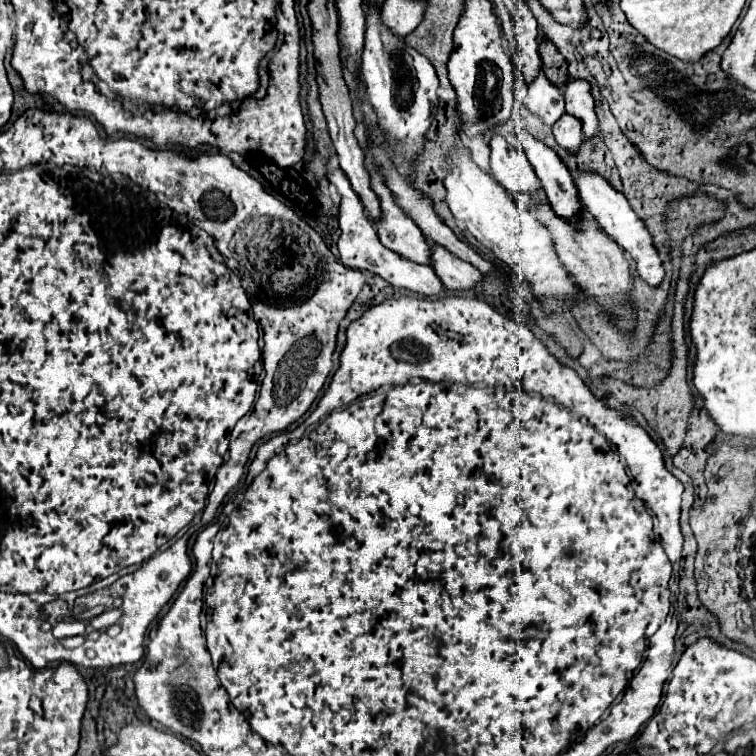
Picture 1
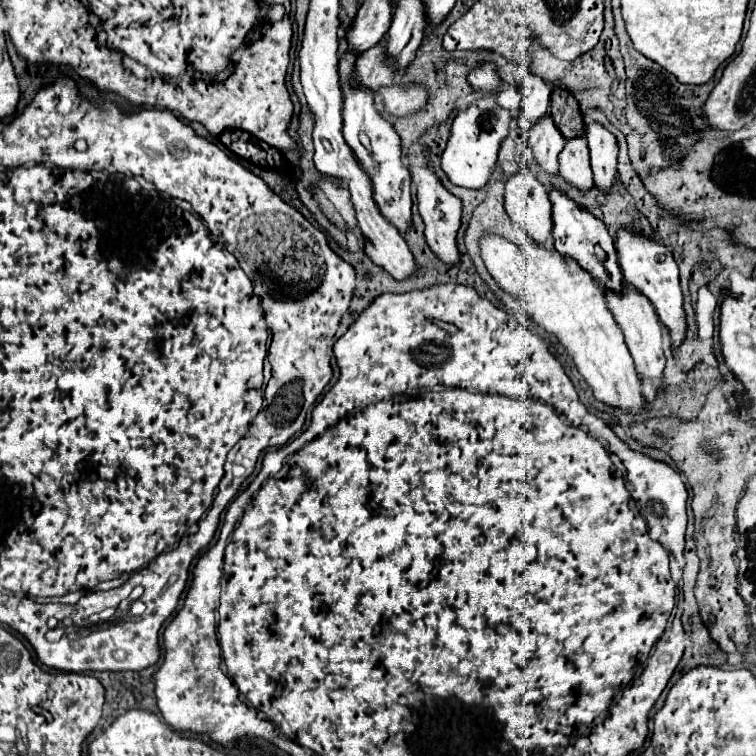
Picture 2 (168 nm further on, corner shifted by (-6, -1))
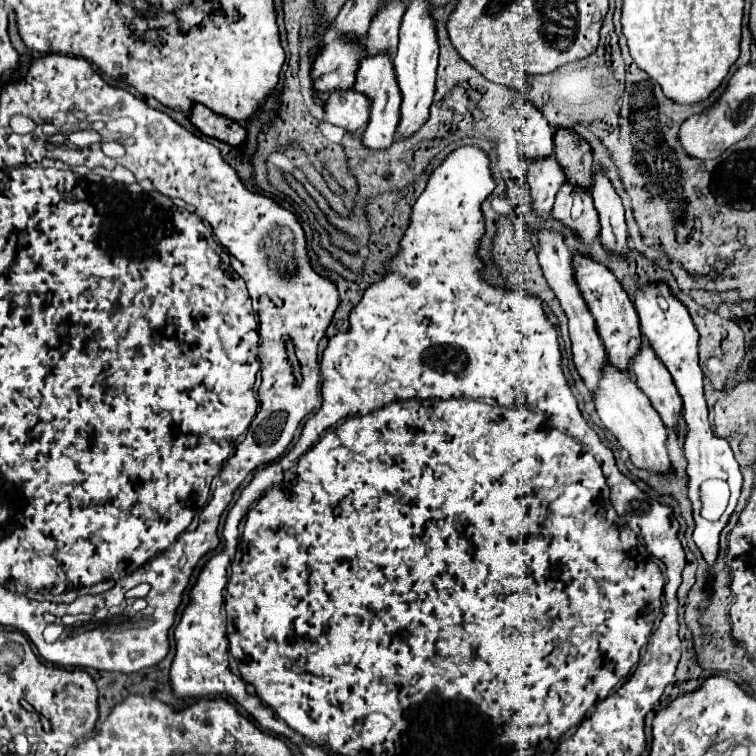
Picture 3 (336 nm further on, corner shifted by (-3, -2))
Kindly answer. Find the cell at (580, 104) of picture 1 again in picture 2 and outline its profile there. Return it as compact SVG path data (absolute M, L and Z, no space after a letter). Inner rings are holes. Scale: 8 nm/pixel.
M594 121L586 125L586 139L588 139L590 161L594 171L594 185L606 195L610 187L616 183L616 175L618 175L618 167L616 167L618 143L612 133L608 133L602 125Z

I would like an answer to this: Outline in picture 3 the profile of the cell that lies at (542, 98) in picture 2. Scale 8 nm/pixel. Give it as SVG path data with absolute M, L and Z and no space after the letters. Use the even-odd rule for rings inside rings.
M529 100L521 104L519 116L525 120L525 126L521 128L521 150L525 156L537 158L537 156L549 156L553 152L553 130L543 116L539 108L535 108Z

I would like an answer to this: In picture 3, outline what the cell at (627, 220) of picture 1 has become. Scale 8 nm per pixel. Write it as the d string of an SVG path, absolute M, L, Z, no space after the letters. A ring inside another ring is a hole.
M647 282L635 292L635 310L641 322L641 332L649 340L655 354L671 372L679 396L683 398L683 420L687 426L685 436L685 460L689 474L689 500L693 502L695 532L693 540L701 550L707 564L713 564L719 552L719 534L725 528L731 512L735 510L739 490L741 490L741 472L733 456L733 450L725 438L713 434L707 422L707 402L703 396L703 372L697 364L697 340L699 332L691 320L687 306L671 292L665 282L653 284ZM657 296L663 296L663 304L657 302Z

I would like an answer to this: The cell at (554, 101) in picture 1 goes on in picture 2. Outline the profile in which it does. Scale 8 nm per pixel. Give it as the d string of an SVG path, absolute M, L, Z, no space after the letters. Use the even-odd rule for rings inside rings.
M552 117L542 119L532 131L530 131L530 145L534 161L550 175L558 175L558 155L564 149L564 137L560 131L556 131L556 125L552 123Z

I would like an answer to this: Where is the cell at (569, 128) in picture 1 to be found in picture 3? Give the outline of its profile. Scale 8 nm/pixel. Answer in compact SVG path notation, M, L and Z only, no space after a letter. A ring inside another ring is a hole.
M571 182L561 184L555 196L553 214L567 228L581 234L587 242L593 242L593 238L599 232L599 218L597 218L591 194L579 184L571 184Z

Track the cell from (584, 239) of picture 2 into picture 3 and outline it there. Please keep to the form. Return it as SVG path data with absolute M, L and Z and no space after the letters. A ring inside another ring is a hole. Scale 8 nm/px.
M577 252L577 254L573 254L571 262L573 262L573 272L575 272L575 282L579 286L579 292L585 300L589 312L595 318L597 332L605 344L605 352L607 352L609 360L617 368L629 368L631 358L641 344L641 330L639 330L639 320L637 320L637 312L633 308L633 302L629 300L627 292L623 290L621 282L617 280L617 276L609 268L605 268L605 264L595 260L593 256Z

